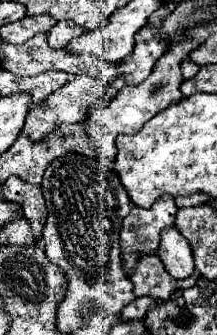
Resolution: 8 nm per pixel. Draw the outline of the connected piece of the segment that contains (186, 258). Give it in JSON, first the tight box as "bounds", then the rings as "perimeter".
{"bounds":[157,227,195,279],"perimeter":[[[167,227],[161,231],[161,243],[157,255],[163,261],[169,275],[175,279],[185,279],[187,275],[195,273],[191,247],[175,227]]]}

